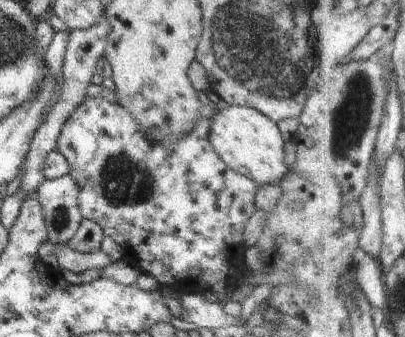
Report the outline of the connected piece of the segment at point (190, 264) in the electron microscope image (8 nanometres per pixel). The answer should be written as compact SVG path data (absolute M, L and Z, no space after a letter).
M102 97L86 99L74 108L68 119L62 124L56 148L67 160L69 165L68 174L79 187L78 205L83 219L96 222L111 240L114 240L121 249L122 259L127 261L133 268L141 273L151 275L161 285L167 285L175 292L197 292L201 293L208 290L216 282L235 282L241 278L243 270L237 268L236 257L237 248L243 248L242 232L247 221L255 212L255 193L257 184L249 177L236 173L219 155L215 152L209 142L210 120L201 117L195 128L185 137L180 139L166 139L161 143L150 141L142 131L138 130L138 124L134 121L131 113L125 110L119 103L112 103Z

